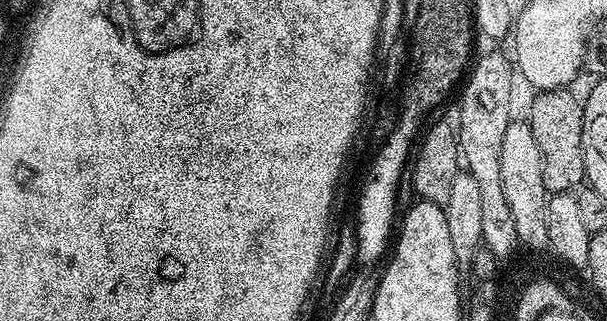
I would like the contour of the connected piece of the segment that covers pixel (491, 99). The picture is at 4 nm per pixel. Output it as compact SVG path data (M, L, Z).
M489 52L474 61L462 87L464 90L461 106L457 109L462 159L475 182L479 183L479 194L482 198L482 245L491 250L499 260L505 260L505 257L511 255L519 246L515 234L515 220L503 193L502 166L499 163L503 135L513 120L511 102L514 82L517 82L517 78L512 61L508 61L499 52Z

